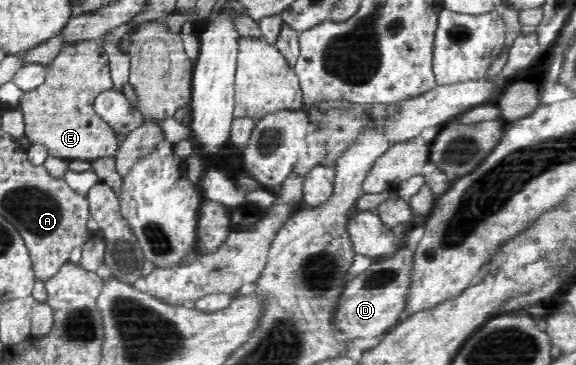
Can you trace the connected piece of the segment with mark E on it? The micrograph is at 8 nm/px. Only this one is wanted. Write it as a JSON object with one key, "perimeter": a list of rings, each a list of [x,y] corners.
{"perimeter":[[[91,39],[65,46],[57,58],[46,66],[46,79],[41,87],[24,94],[19,103],[25,120],[26,137],[31,144],[43,144],[49,154],[58,159],[84,160],[93,163],[97,158],[113,156],[118,148],[115,131],[96,113],[95,101],[106,91],[113,90],[109,69],[109,58],[102,45],[103,39]]]}

